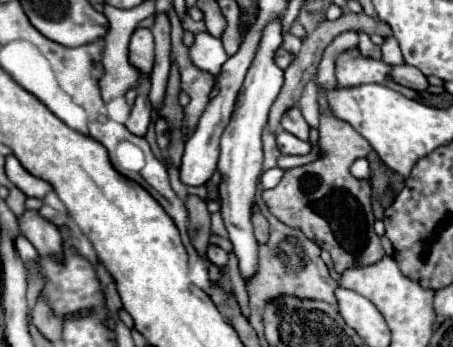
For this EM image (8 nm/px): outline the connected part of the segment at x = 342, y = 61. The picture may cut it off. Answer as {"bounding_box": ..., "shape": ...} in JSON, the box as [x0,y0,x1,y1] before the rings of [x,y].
{"bounding_box":[336,53,390,87],"shape":[[[342,53],[336,59],[336,79],[340,87],[358,87],[364,83],[384,83],[390,73],[390,65],[384,61],[374,61],[368,57],[350,57]]]}

